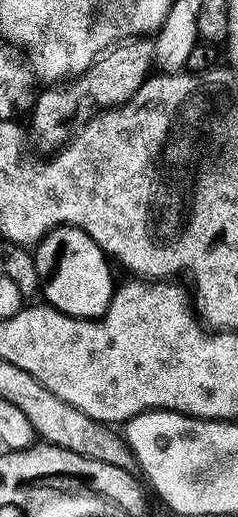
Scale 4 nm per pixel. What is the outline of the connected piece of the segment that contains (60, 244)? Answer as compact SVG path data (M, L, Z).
M69 224L51 228L35 245L34 255L40 292L51 307L79 320L97 320L110 306L114 291L113 265L90 234Z

